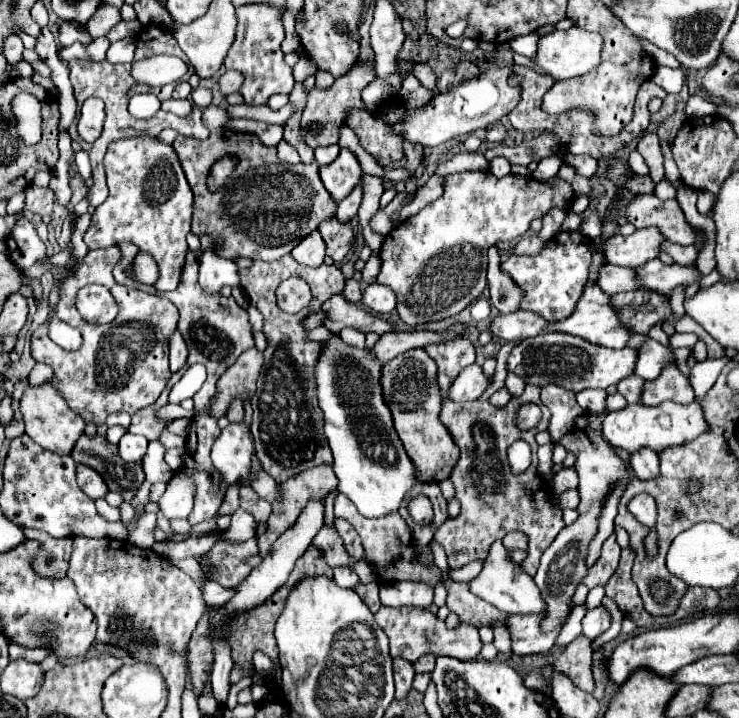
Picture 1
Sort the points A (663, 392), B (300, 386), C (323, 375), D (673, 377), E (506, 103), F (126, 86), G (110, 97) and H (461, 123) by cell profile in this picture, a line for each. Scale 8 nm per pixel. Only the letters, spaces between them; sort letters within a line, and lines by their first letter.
A D
B
C
E H
F G

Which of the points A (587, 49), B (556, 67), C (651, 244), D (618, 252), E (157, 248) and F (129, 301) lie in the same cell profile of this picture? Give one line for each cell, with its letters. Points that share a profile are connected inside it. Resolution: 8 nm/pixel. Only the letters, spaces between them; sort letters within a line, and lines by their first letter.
A B
C D
E
F

